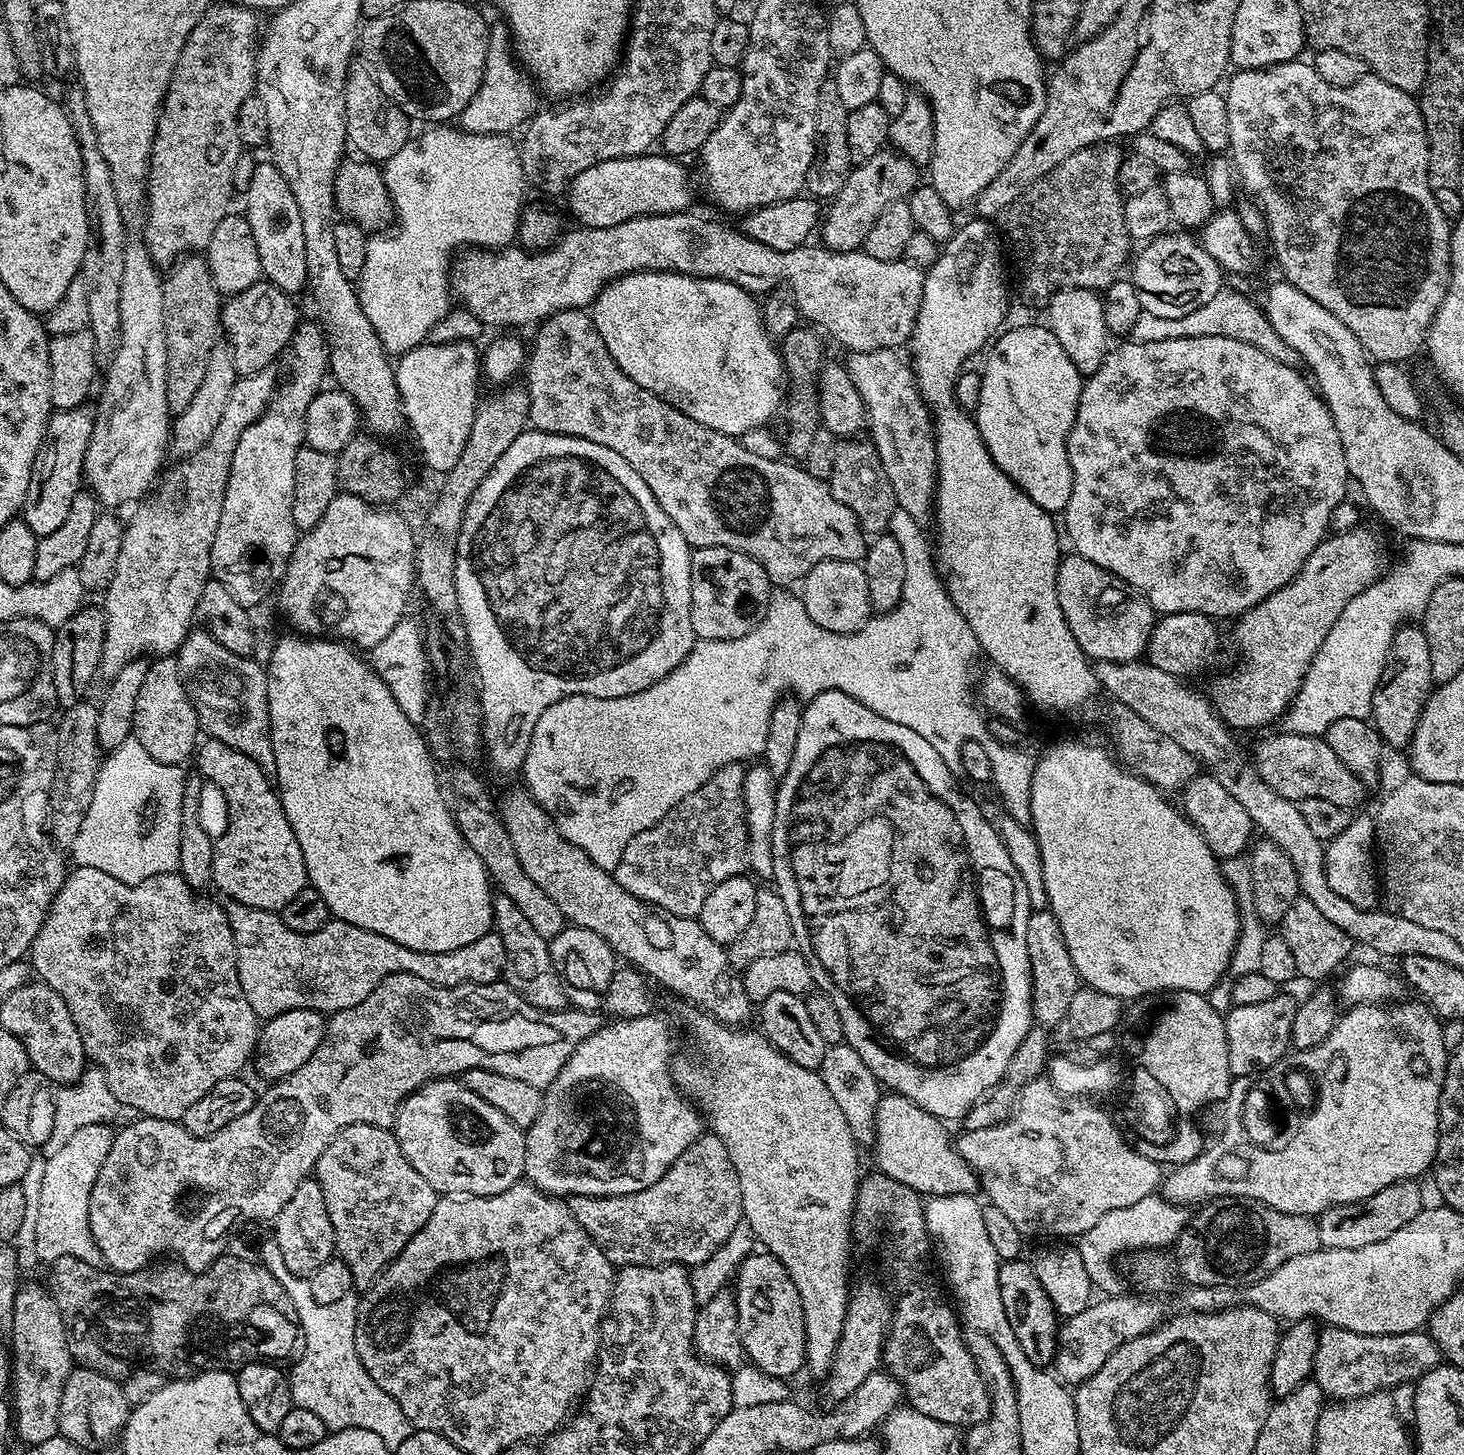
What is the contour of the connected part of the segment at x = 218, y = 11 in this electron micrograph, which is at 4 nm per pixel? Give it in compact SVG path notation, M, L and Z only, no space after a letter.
M239 2L212 3L198 26L190 30L186 46L182 46L182 54L172 71L156 123L152 157L148 159L146 215L142 220L142 242L157 266L171 266L189 254L203 253L218 222L230 215L232 183L236 180L236 163L242 153L238 110L242 110L242 102L253 95L256 86L255 51L262 32L262 20L260 24L256 16L259 15L253 9Z

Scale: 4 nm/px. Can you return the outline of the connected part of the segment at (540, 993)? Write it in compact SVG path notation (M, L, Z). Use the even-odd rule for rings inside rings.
M497 895L492 901L492 927L506 946L506 966L503 983L509 984L530 1006L547 1012L562 1012L569 1007L564 987L552 965L548 940L530 926L530 921L508 896Z

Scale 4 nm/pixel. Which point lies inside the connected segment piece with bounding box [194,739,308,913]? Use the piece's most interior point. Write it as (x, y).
(257, 861)

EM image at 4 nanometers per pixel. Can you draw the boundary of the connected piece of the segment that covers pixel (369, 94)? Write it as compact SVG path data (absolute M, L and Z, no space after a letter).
M356 58L348 65L344 87L344 121L347 143L357 148L359 155L369 162L383 162L394 158L410 138L410 118L378 86L363 60Z

